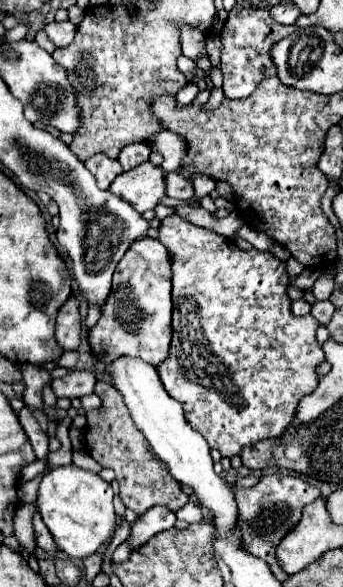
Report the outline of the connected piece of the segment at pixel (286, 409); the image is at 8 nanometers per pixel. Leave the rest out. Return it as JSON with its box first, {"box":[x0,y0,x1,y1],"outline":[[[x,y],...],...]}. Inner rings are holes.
{"box":[158,213,324,457],"outline":[[[176,213],[166,217],[160,223],[158,241],[172,255],[172,299],[174,299],[172,329],[174,329],[174,335],[172,335],[172,347],[170,347],[168,359],[158,365],[158,375],[160,375],[160,381],[166,389],[166,393],[184,407],[184,417],[190,423],[190,427],[196,429],[208,441],[210,447],[218,449],[222,453],[222,457],[234,457],[246,445],[252,445],[252,443],[258,443],[258,441],[264,441],[264,439],[270,439],[270,437],[280,437],[286,431],[286,427],[294,421],[300,399],[304,395],[312,393],[318,387],[320,375],[316,373],[316,367],[324,361],[324,351],[322,351],[320,343],[316,341],[316,329],[318,329],[316,319],[314,317],[296,317],[296,315],[290,313],[292,301],[286,293],[286,289],[288,289],[288,273],[284,271],[286,263],[280,261],[274,253],[268,253],[268,251],[266,253],[256,251],[256,249],[242,251],[242,249],[236,247],[236,243],[232,239],[226,239],[226,237],[222,237],[222,235],[210,231],[210,229],[198,227],[198,225],[182,219]]]}

